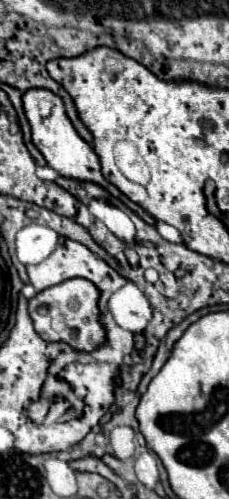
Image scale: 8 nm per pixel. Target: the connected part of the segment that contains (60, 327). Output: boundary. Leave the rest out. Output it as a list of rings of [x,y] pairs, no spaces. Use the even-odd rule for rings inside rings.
[[[71,278],[45,288],[29,300],[29,314],[33,318],[35,332],[47,342],[65,342],[77,352],[87,352],[95,350],[95,346],[103,346],[103,342],[107,342],[107,332],[101,324],[99,298],[101,290],[85,278]]]

